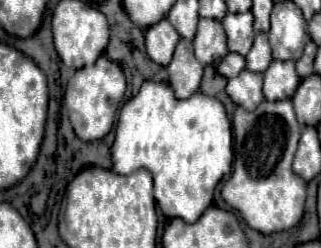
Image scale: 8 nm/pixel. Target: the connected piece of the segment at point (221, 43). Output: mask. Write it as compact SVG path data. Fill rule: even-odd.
M200 19L198 31L194 37L194 53L202 65L218 65L222 57L226 57L226 33L222 23L216 19Z

